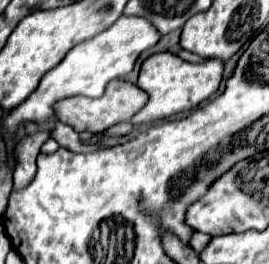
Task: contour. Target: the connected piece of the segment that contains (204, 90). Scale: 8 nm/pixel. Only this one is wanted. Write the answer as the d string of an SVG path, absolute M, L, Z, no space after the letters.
M168 51L148 57L142 63L140 77L136 83L142 91L148 93L148 101L128 123L134 123L134 125L150 123L150 121L166 119L166 117L182 113L182 111L190 111L192 105L202 103L204 99L208 99L210 95L214 95L218 91L222 73L224 73L224 63L220 59L210 59L204 63L188 63Z

